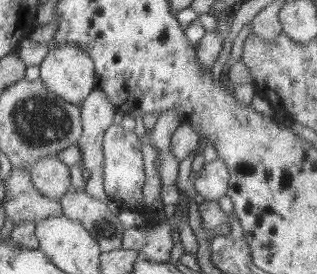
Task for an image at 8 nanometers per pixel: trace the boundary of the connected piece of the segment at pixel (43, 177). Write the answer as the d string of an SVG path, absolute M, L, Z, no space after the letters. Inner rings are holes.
M55 157L39 159L30 171L30 178L35 188L46 198L61 199L71 190L71 175L69 166Z

